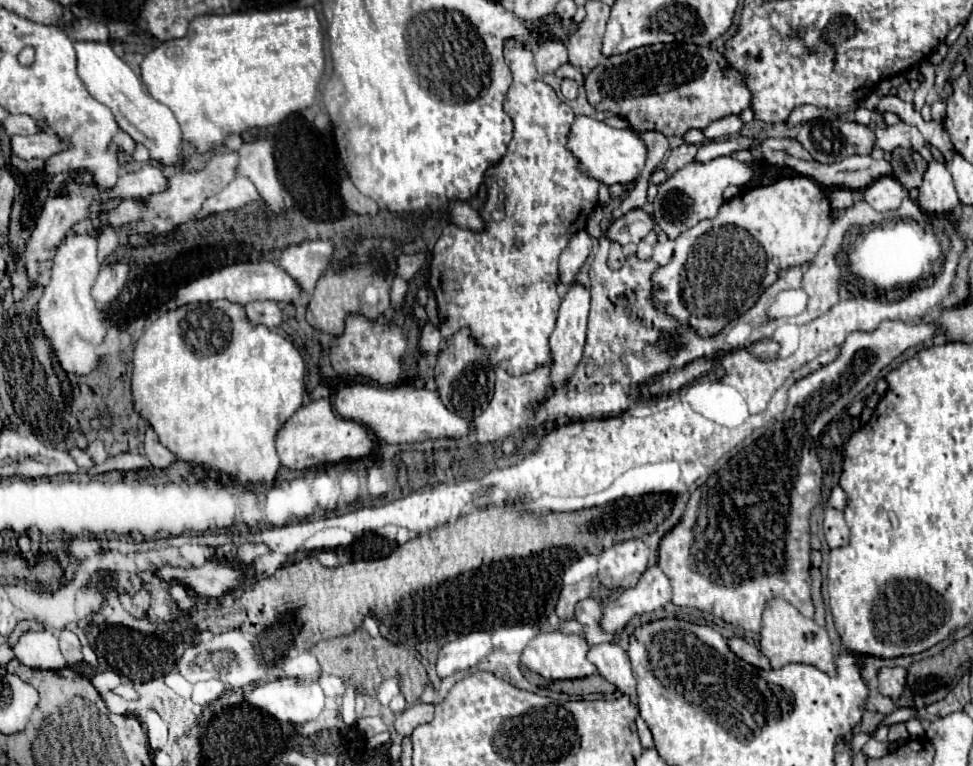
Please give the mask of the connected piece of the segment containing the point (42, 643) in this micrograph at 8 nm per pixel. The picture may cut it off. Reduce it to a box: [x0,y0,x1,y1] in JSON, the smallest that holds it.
[13,632,67,670]

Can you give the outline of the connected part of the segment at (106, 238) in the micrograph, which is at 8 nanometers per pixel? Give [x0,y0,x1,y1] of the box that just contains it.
[97,228,119,264]

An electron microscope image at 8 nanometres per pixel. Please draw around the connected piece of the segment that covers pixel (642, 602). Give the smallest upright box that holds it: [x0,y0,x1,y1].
[603,566,671,634]

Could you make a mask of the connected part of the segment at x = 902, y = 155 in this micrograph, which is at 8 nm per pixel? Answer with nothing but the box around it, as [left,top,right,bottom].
[893,148,927,188]

